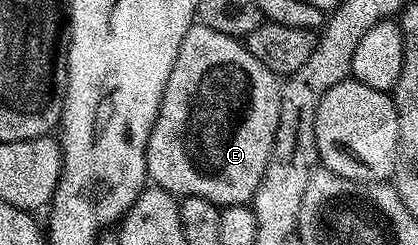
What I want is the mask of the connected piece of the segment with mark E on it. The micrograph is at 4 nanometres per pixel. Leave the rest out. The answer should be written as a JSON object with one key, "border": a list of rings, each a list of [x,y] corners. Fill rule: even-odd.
{"border":[[[195,22],[183,34],[183,46],[179,46],[179,54],[175,58],[175,66],[171,66],[171,78],[167,78],[167,90],[163,90],[163,102],[159,106],[159,114],[155,118],[155,126],[149,135],[147,150],[145,151],[145,170],[148,179],[154,185],[178,198],[198,196],[207,198],[212,204],[224,206],[226,204],[249,204],[255,190],[259,190],[259,182],[267,170],[267,162],[271,158],[271,150],[275,142],[275,130],[279,126],[279,106],[281,105],[282,81],[255,54],[251,54],[238,37],[228,36],[219,30],[211,30],[211,26]]]}

